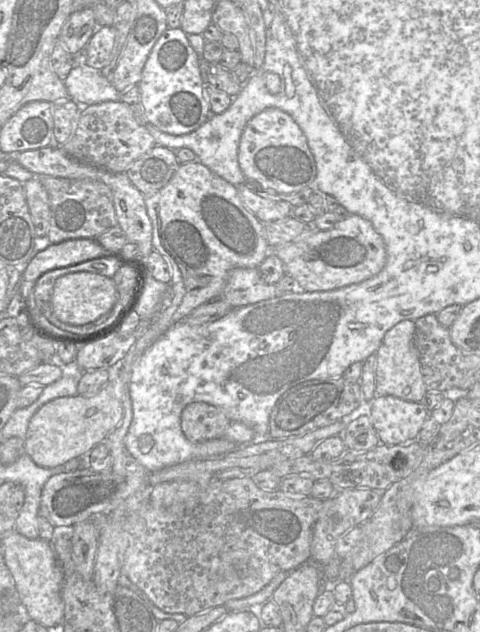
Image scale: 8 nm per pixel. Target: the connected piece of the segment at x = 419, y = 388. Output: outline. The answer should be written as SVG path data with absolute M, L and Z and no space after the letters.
M403 320L391 327L376 350L375 394L392 395L410 402L420 402L427 393L415 346L415 321Z

